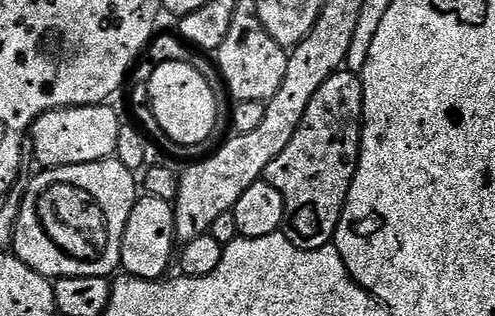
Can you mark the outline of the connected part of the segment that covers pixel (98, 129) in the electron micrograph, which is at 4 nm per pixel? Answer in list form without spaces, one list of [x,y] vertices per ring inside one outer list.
[[[113,104],[75,105],[64,109],[49,109],[34,121],[28,130],[29,144],[34,144],[34,157],[39,166],[90,163],[118,152],[116,139],[120,135],[120,118]]]

